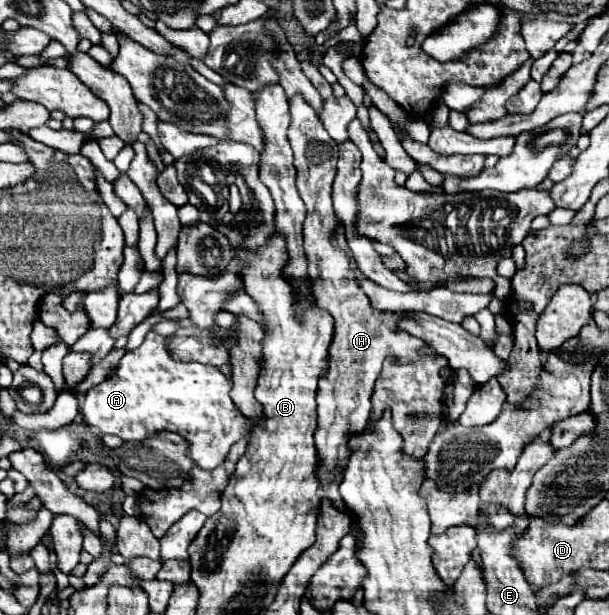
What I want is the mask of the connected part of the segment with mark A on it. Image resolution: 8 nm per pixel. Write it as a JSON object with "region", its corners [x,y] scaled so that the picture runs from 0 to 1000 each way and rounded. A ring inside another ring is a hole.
{"region":[[[245,540],[238,556],[212,569],[195,598],[169,624],[146,631],[133,670],[136,686],[163,706],[189,706],[199,715],[238,715],[261,699],[287,702],[310,719],[307,741],[330,761],[356,761],[376,728],[406,709],[406,680],[392,673],[379,644],[379,618],[353,595],[291,589],[271,569],[271,550]]]}

